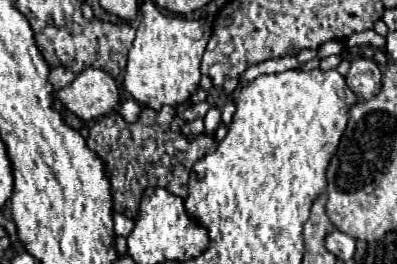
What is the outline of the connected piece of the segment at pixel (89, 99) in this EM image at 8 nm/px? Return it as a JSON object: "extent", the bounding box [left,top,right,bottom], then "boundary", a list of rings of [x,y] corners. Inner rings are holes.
{"extent":[57,67,119,121],"boundary":[[[95,67],[79,73],[71,85],[57,93],[57,97],[83,121],[103,117],[119,105],[119,89],[115,79]]]}

